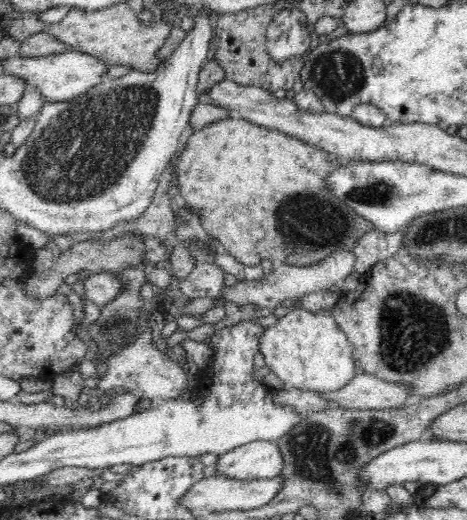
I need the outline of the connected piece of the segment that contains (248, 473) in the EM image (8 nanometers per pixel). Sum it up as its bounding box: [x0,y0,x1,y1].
[217,441,283,479]

